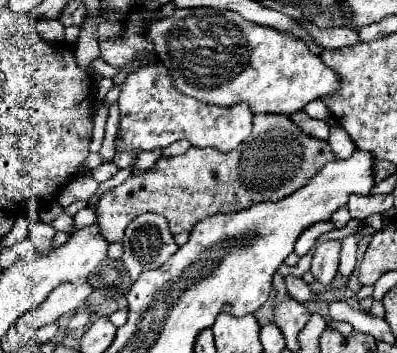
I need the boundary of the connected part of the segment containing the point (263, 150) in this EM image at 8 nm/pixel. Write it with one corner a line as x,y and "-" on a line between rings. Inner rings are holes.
256,114
252,136
236,150
222,154
212,148
192,146
182,156
160,158
152,170
130,176
124,184
102,194
98,222
108,242
122,240
126,226
146,212
166,216
170,232
180,234
212,214
240,212
256,202
278,202
302,188
330,160
334,160
330,144
300,132
290,116

